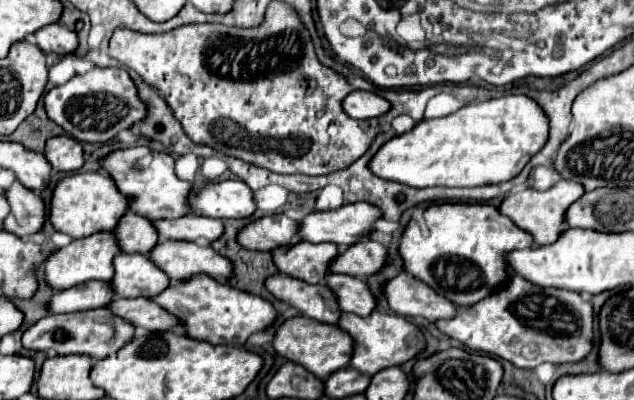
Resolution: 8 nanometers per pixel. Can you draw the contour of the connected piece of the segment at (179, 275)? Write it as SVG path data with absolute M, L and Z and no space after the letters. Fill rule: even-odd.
M162 242L154 254L150 254L158 266L170 276L172 284L190 280L198 274L206 274L216 280L228 282L228 278L234 276L232 262L218 252L214 252L212 246L198 246L196 242Z

